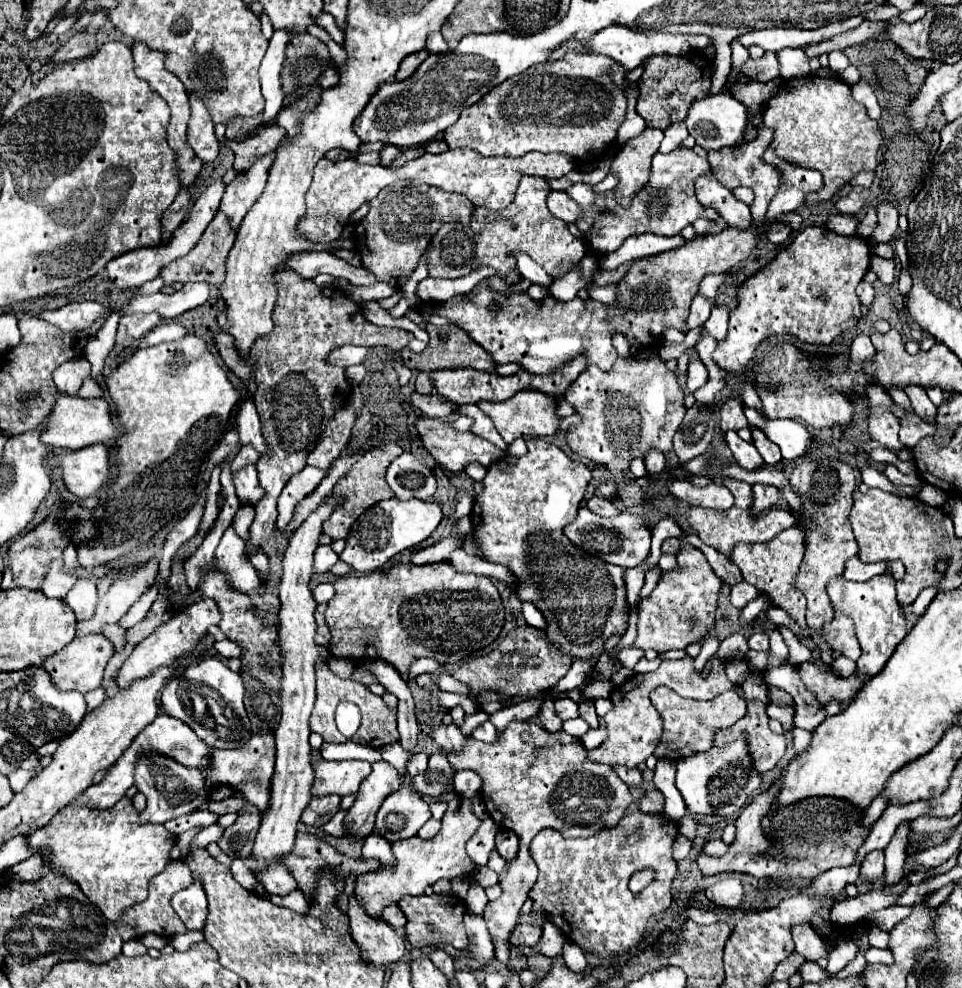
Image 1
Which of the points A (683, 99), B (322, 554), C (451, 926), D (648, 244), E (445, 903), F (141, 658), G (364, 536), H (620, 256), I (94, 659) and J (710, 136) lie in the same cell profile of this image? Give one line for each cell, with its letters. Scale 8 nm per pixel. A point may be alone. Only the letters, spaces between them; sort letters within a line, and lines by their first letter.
A
B
C E
D H
F
G
I
J

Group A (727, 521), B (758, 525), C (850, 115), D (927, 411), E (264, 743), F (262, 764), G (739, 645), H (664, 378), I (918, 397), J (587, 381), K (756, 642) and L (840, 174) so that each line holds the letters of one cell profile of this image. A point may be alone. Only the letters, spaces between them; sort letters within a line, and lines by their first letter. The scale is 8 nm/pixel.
A B
C L
D I
E F
G
H J
K

